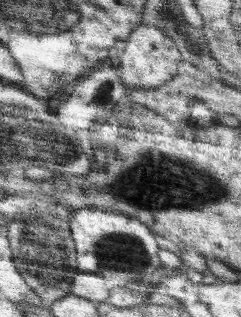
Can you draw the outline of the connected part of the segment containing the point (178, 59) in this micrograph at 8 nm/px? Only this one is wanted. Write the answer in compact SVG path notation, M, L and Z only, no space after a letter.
M143 23L133 32L127 42L128 46L124 52L119 54L121 57L121 65L119 66L121 72L119 74L125 80L128 95L131 95L135 88L163 86L179 74L184 56L181 55L177 43L163 28L159 28L155 24Z

